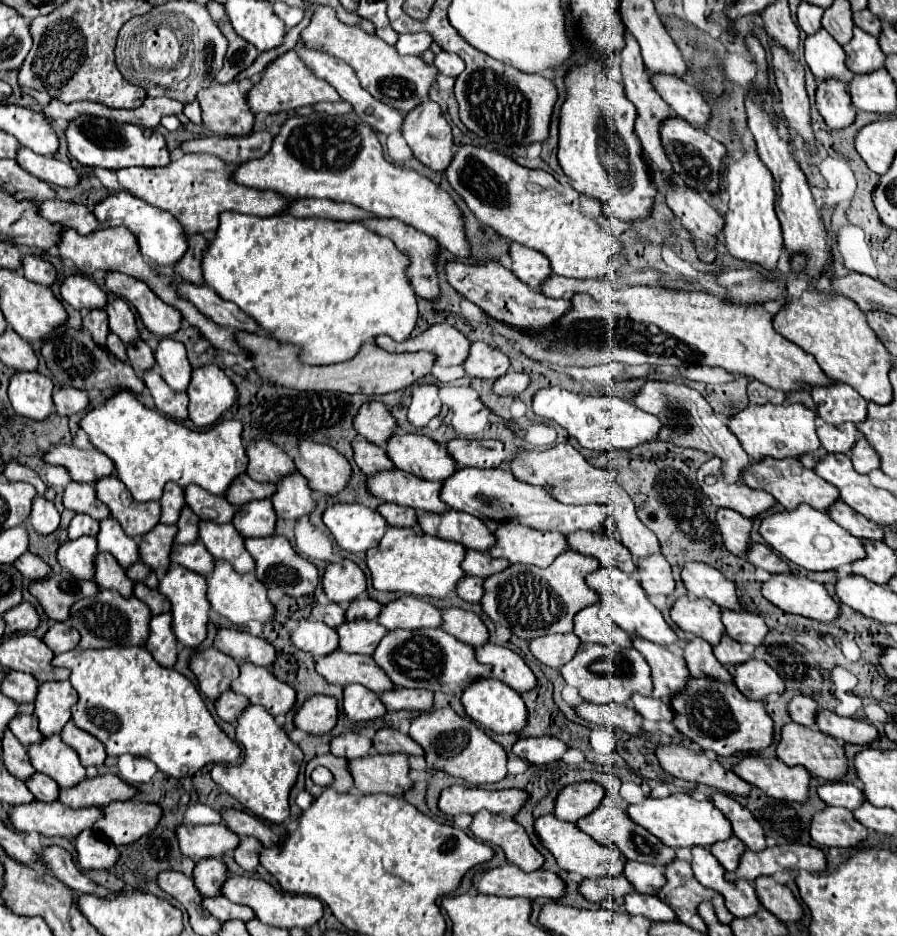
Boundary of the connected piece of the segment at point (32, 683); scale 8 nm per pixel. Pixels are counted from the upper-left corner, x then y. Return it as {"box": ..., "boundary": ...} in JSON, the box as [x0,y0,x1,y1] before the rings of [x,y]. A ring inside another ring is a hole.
{"box":[1,671,39,703],"boundary":[[[11,671],[1,685],[1,693],[17,703],[33,703],[37,689],[39,683],[35,681],[35,677],[19,671]]]}

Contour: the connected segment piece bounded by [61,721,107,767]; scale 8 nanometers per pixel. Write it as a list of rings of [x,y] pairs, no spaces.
[[[69,721],[69,723],[63,727],[61,739],[63,739],[71,749],[77,751],[77,755],[79,755],[79,759],[81,759],[81,763],[83,763],[85,767],[89,767],[89,765],[101,767],[101,765],[103,765],[103,761],[105,761],[105,757],[107,757],[103,743],[97,741],[91,733],[79,729],[73,721]]]

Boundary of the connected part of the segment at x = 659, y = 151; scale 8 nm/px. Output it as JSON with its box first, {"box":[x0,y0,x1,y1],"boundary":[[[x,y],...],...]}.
{"box":[619,33,673,177],"boundary":[[[625,33],[625,49],[621,51],[621,63],[619,63],[619,71],[623,75],[623,85],[625,85],[625,93],[629,97],[629,101],[637,107],[637,121],[635,121],[635,133],[641,139],[641,145],[645,149],[645,153],[649,155],[649,159],[655,163],[657,169],[661,169],[667,177],[673,173],[671,171],[671,163],[667,161],[667,155],[661,147],[661,139],[659,139],[659,125],[663,119],[667,119],[671,115],[669,105],[659,97],[659,93],[653,89],[653,85],[649,83],[649,75],[647,69],[643,65],[641,53],[639,53],[639,43]]]}

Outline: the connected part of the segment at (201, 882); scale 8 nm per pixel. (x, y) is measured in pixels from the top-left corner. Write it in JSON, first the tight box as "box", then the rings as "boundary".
{"box":[193,859,229,897],"boundary":[[[203,859],[197,861],[195,871],[193,871],[193,881],[195,887],[203,897],[217,897],[221,895],[223,881],[227,881],[229,869],[221,859]]]}

